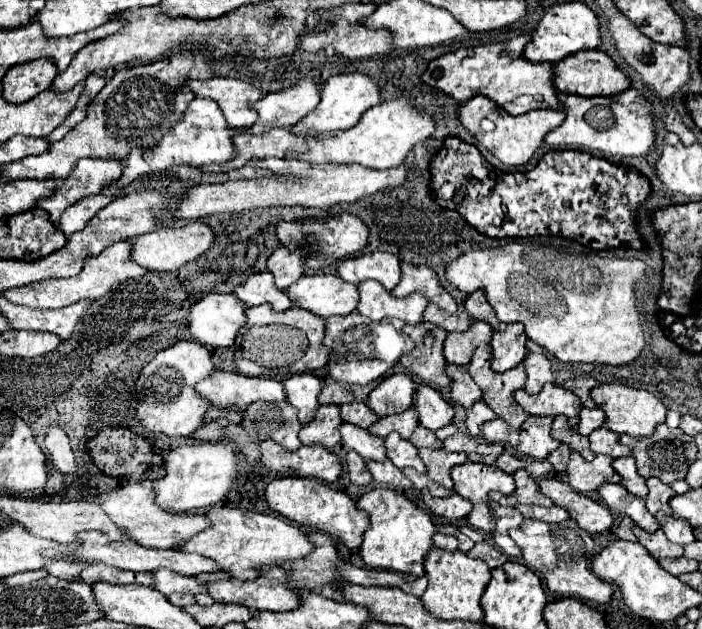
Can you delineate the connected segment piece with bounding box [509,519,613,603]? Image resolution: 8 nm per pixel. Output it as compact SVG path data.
M525 519L519 529L513 529L511 539L521 547L525 565L547 581L549 591L559 597L575 597L595 603L607 603L613 595L613 585L605 583L591 571L591 561L595 557L595 543L587 531L583 531L577 521L567 519L565 523L545 523Z

